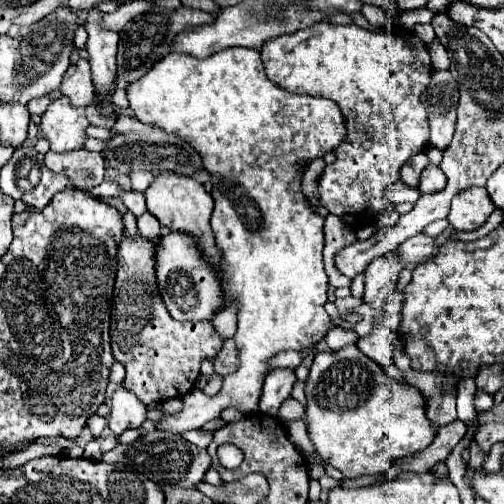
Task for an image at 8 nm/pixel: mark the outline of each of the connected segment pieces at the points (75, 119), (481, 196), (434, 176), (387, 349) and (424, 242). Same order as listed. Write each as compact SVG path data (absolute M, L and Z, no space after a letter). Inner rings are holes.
M58 98L44 112L40 128L52 152L66 152L84 148L90 122L86 118L86 108L70 106L70 98Z
M472 187L458 194L452 202L448 222L456 230L476 230L494 212L494 204L486 187Z
M428 164L420 174L420 184L418 184L420 194L434 194L434 192L440 192L444 186L446 186L444 172L438 166Z
M382 314L378 316L378 322L376 322L376 328L372 330L370 336L366 338L360 338L356 342L356 346L372 360L376 360L378 364L382 364L384 368L392 366L392 338L390 338L390 330L382 324Z
M418 234L418 236L414 236L414 238L408 238L408 240L396 250L396 254L400 256L400 260L402 260L404 264L414 266L414 264L420 264L420 262L424 262L426 258L434 256L436 250L438 250L438 246L436 246L436 242L434 242L430 236Z

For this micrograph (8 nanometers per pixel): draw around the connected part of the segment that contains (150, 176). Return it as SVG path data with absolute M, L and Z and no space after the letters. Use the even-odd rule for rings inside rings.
M137 171L128 174L132 180L132 188L134 190L146 190L150 186L150 180L154 180L154 173L152 171Z

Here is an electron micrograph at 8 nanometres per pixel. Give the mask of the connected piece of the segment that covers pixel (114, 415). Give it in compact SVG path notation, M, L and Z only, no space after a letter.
M118 388L112 396L112 408L110 408L110 430L120 436L128 428L140 428L146 420L146 406L130 394L126 388Z

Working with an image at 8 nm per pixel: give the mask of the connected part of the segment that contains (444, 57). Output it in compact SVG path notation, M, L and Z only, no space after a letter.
M434 40L434 42L428 44L428 52L430 52L430 56L432 56L432 66L434 66L434 70L440 70L440 68L448 68L448 66L450 66L450 58L448 58L448 54L446 54L446 48L444 48L438 40Z

